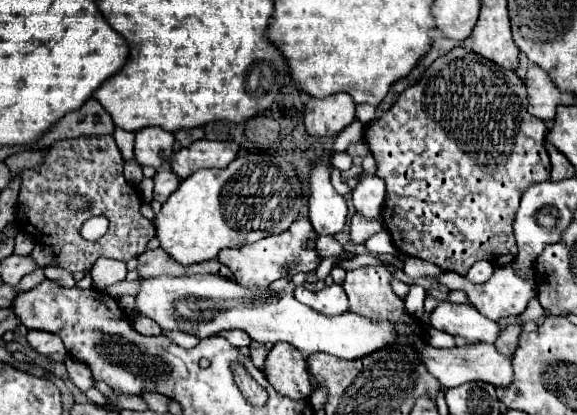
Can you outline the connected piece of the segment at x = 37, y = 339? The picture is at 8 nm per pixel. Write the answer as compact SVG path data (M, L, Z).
M28 331L26 339L28 339L30 347L34 351L38 351L40 355L46 355L54 361L64 361L66 349L64 349L62 339L58 339L58 335L48 333L48 331Z

